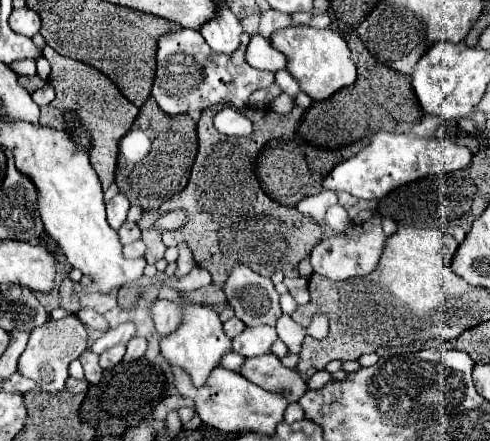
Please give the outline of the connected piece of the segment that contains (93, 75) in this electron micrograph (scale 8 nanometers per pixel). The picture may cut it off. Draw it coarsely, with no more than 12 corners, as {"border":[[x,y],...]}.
{"border":[[49,45],[55,99],[43,125],[75,113],[91,135],[91,165],[107,189],[119,139],[139,109],[111,79]]}

